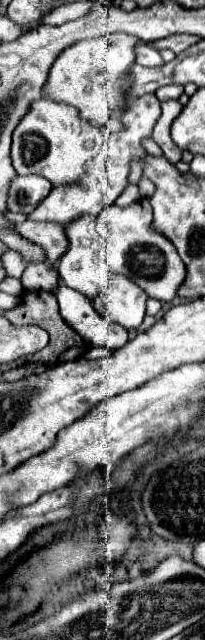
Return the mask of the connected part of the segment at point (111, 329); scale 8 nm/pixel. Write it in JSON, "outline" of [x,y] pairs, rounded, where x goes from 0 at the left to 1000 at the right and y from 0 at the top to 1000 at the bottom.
{"outline":[[[302,438],[254,450],[254,456],[283,469],[302,497],[410,528],[420,538],[576,547],[624,534],[624,516],[478,491],[410,459],[332,450]]]}

